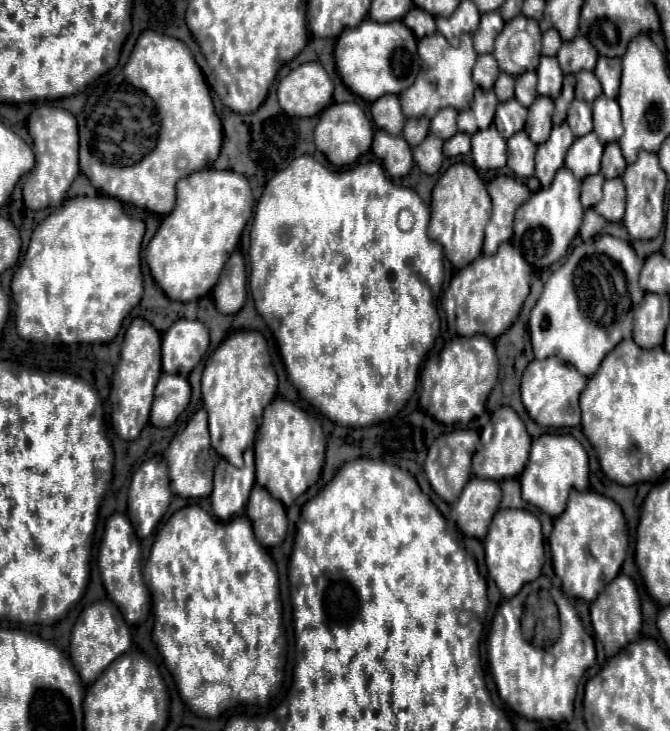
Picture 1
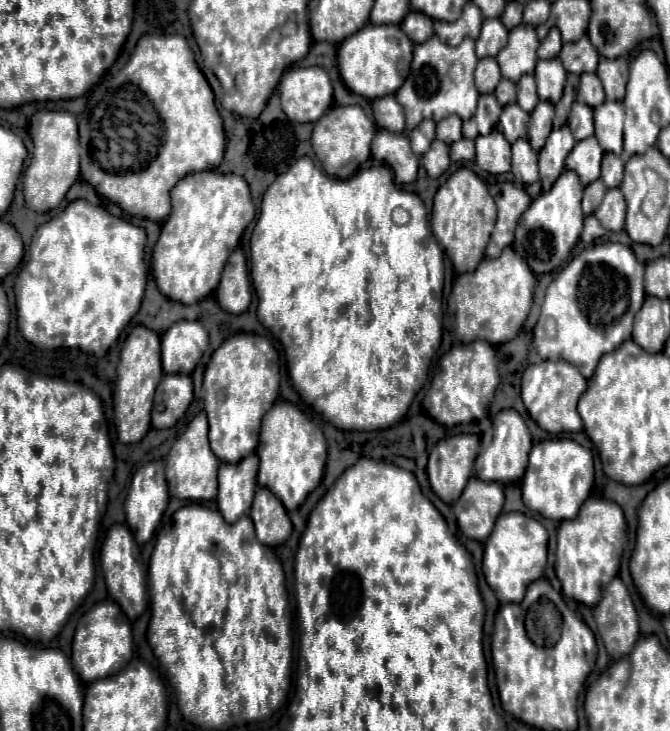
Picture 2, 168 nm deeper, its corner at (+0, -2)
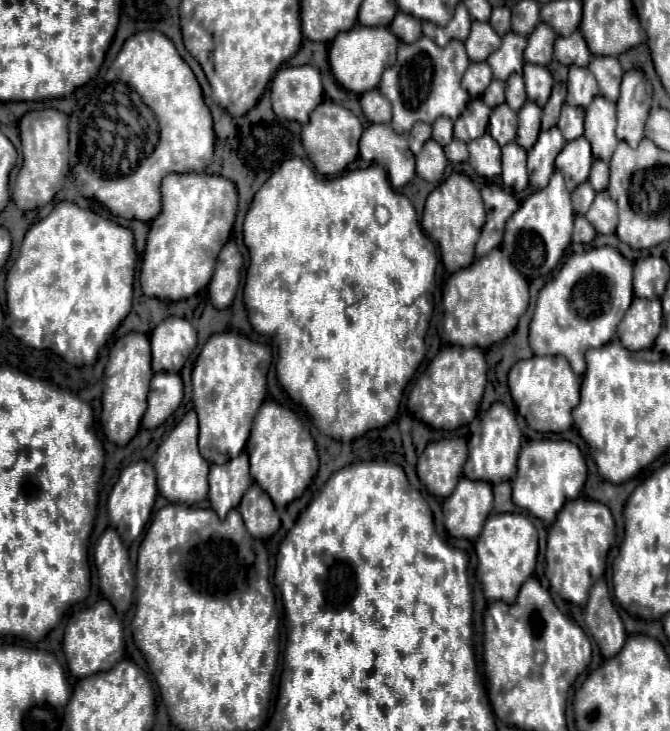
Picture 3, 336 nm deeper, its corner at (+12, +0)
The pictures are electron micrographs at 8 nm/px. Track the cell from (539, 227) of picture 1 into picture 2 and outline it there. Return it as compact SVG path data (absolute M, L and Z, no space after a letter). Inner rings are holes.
M564 170L564 174L554 182L552 190L540 194L532 200L528 210L522 214L518 226L516 226L516 238L512 248L528 262L528 266L536 274L552 272L562 266L562 262L568 258L570 250L580 238L584 214L580 210L580 198L582 198L584 186L580 186L578 174L572 170Z

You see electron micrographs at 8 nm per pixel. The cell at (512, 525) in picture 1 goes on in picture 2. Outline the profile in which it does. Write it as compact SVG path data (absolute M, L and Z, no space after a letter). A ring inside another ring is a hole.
M502 512L496 520L496 526L484 544L484 562L482 572L488 586L496 592L502 604L520 602L530 582L538 580L544 574L546 566L546 546L548 534L546 528L522 512Z

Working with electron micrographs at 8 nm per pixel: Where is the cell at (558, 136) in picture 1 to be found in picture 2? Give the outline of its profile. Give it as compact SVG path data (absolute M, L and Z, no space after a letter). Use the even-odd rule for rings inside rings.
M562 126L558 130L552 130L548 136L548 142L544 144L544 150L538 152L538 166L540 166L540 182L542 190L548 192L552 188L552 182L564 172L564 160L574 148L576 140L568 126Z

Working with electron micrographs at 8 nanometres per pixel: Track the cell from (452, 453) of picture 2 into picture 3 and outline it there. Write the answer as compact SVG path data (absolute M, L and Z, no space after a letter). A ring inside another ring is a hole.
M450 438L432 442L418 458L418 478L430 494L448 498L458 484L462 466L468 458L468 446L464 438Z

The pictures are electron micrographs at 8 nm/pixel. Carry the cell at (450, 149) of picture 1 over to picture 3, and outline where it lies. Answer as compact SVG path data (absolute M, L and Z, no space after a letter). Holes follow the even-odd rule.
M454 138L448 146L444 146L444 152L450 162L466 162L468 160L468 146L462 140Z

